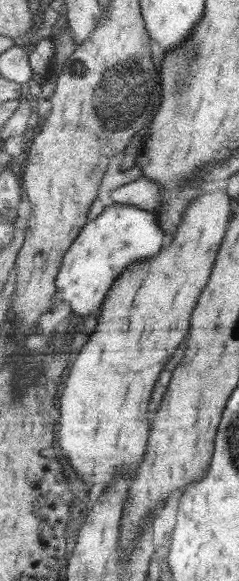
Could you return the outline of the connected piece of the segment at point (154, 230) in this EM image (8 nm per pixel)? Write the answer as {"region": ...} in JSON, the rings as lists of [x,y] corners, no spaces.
{"region":[[[122,203],[108,205],[94,221],[86,222],[63,257],[56,276],[56,287],[61,289],[63,302],[69,304],[72,312],[83,319],[93,313],[98,317],[107,293],[117,278],[131,264],[157,256],[157,252],[168,241],[160,225],[156,212]]]}

